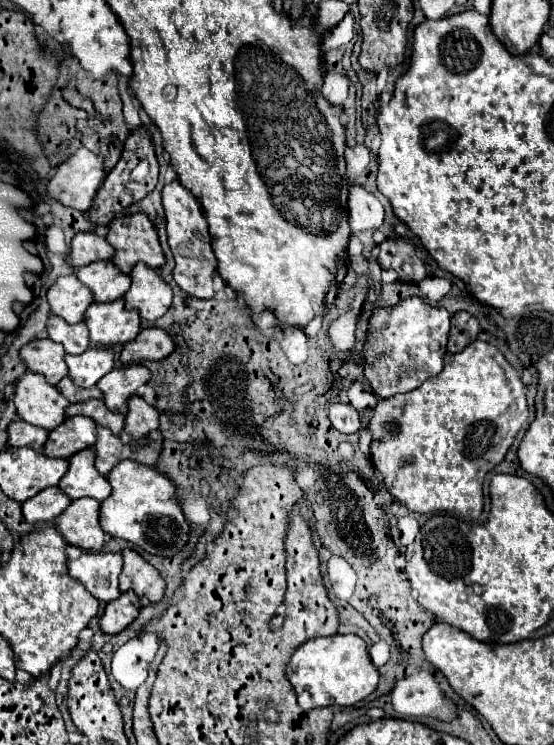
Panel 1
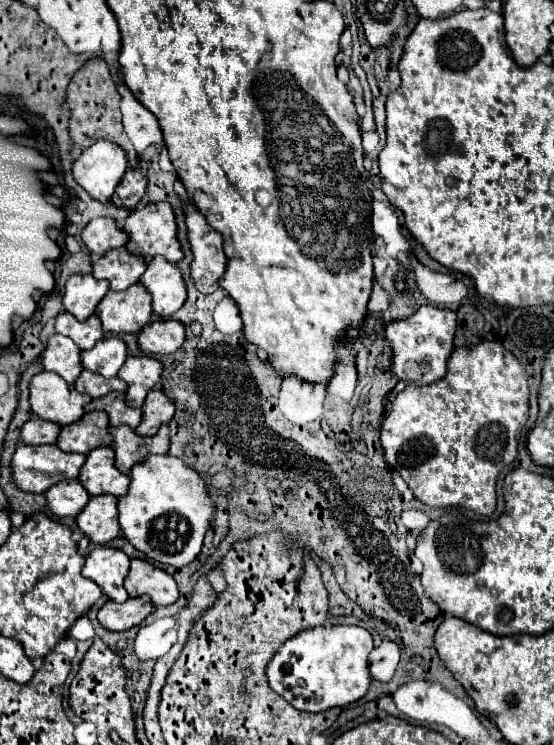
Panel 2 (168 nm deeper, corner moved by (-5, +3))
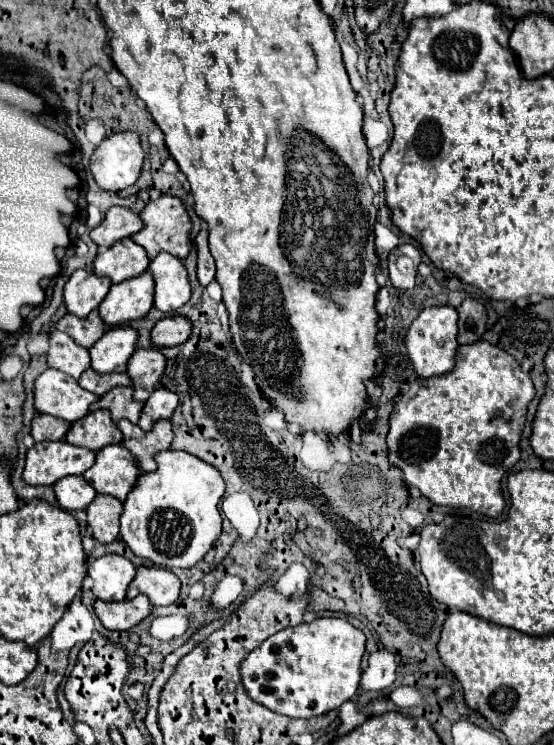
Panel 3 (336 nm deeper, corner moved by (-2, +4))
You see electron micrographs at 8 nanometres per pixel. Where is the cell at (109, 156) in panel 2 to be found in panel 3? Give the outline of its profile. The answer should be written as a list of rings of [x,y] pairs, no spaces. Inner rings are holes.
[[[118,132],[108,136],[94,152],[90,170],[104,190],[122,190],[132,186],[144,164],[144,150],[136,132]]]

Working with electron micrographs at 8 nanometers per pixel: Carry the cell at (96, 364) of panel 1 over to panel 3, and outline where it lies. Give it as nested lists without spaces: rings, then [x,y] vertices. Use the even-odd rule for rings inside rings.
[[[130,326],[110,328],[92,348],[92,370],[96,372],[126,372],[126,362],[134,354],[138,332]]]

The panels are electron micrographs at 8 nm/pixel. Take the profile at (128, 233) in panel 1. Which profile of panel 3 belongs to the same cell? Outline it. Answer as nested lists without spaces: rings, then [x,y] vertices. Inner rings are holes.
[[[160,196],[158,200],[150,200],[146,204],[146,208],[140,212],[140,218],[144,220],[144,228],[132,236],[132,240],[140,246],[146,248],[148,252],[148,258],[154,260],[158,252],[170,252],[174,254],[176,258],[186,258],[192,244],[190,244],[190,228],[192,228],[192,222],[190,222],[190,216],[186,212],[186,208],[182,206],[182,200],[176,198],[176,196]]]

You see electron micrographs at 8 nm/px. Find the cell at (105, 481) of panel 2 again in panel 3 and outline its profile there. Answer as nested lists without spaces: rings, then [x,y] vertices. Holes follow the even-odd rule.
[[[116,444],[102,448],[96,464],[84,476],[98,494],[110,494],[124,502],[140,474],[136,458],[122,444]]]

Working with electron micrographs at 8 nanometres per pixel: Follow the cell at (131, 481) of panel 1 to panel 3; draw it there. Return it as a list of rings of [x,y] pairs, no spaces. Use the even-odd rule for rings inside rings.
[[[182,452],[156,454],[158,470],[142,474],[130,490],[120,516],[120,536],[130,550],[164,568],[192,568],[214,546],[222,532],[218,502],[226,490],[220,472],[204,460]]]

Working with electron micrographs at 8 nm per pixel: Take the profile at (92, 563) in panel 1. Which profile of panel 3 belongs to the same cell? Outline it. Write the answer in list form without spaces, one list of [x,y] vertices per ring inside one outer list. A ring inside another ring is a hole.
[[[106,554],[88,564],[88,574],[94,580],[92,594],[100,600],[124,600],[130,582],[136,576],[136,566],[118,554]]]

